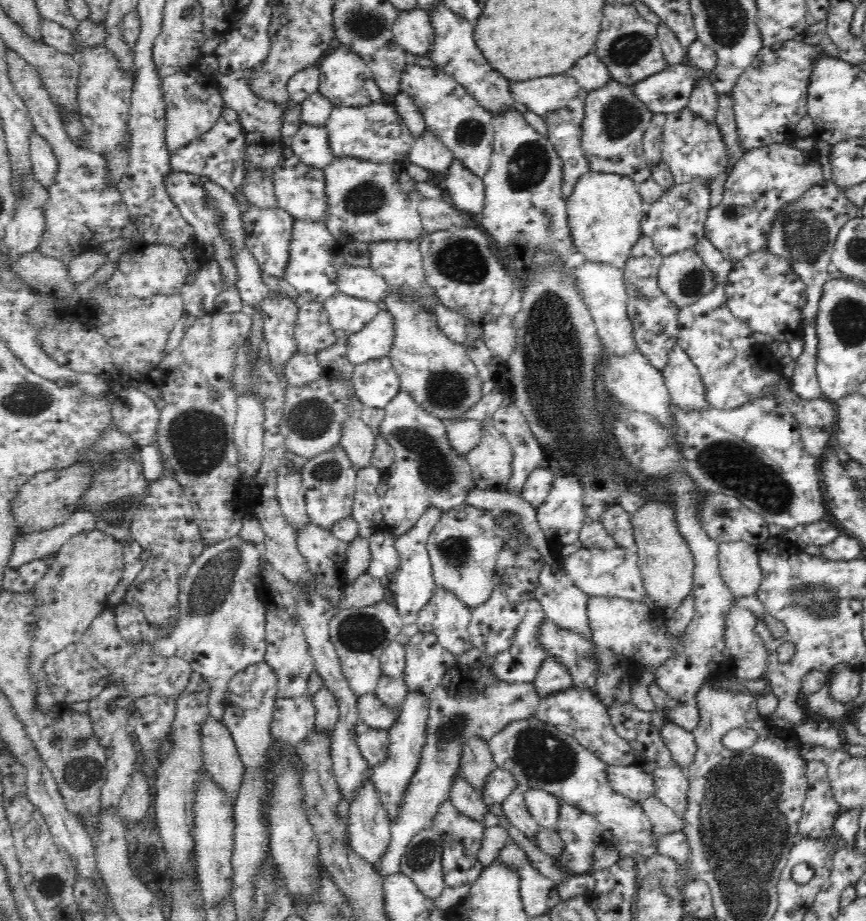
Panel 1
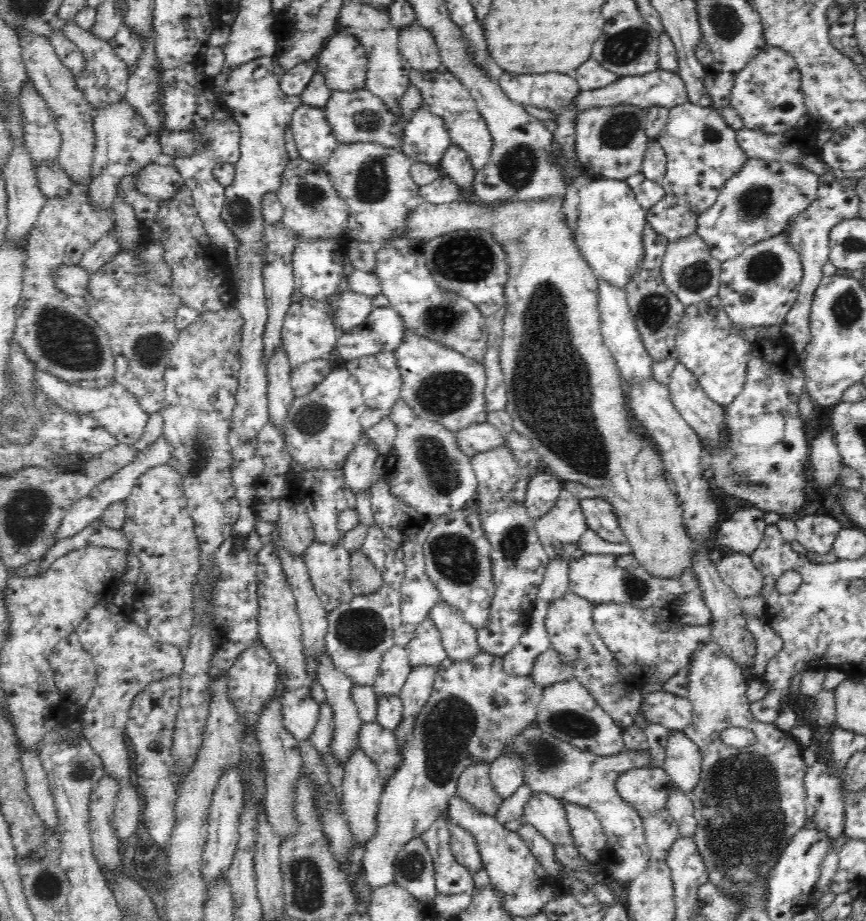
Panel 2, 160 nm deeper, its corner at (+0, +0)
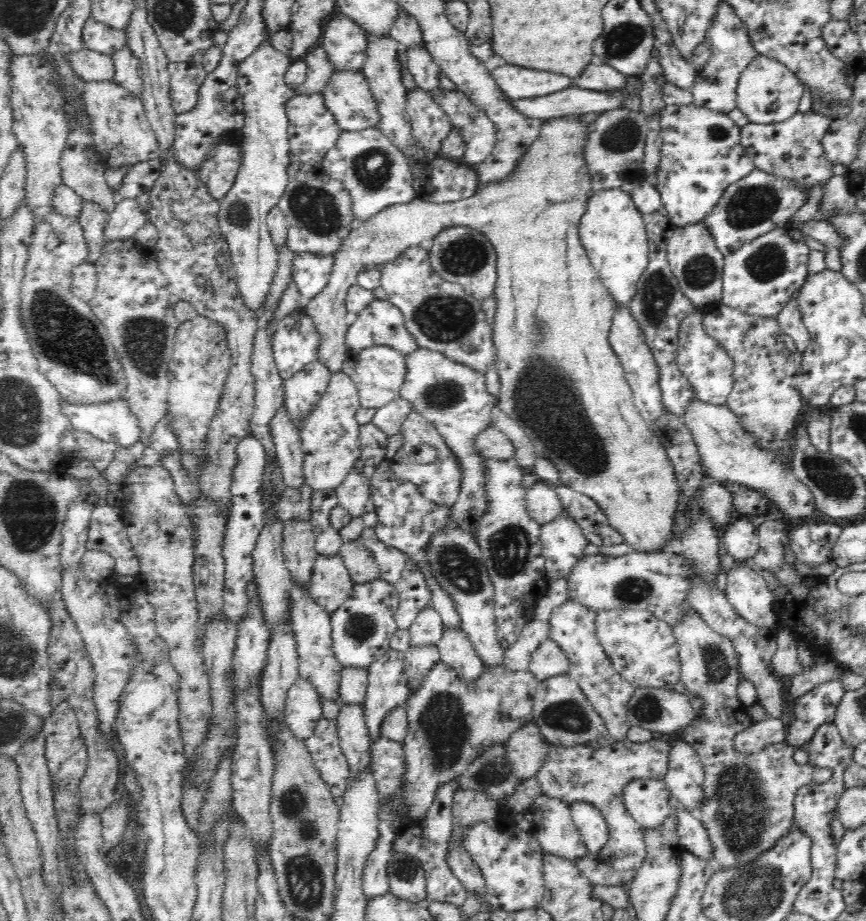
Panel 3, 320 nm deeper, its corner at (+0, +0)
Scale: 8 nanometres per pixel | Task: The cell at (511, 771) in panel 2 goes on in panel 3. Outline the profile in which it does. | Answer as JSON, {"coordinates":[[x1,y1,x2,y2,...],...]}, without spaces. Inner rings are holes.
{"coordinates":[[533,721,514,732,504,746,506,759,510,759,510,775,516,775,520,782,536,777,550,752,548,744]]}

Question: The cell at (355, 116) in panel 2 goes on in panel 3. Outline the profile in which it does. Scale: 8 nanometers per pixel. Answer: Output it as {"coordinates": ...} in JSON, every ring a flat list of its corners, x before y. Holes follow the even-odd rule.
{"coordinates":[[342,69,334,71,327,80,326,88,321,92,328,111,335,117,338,127,342,131,362,131,364,128,376,128,380,122,378,105,371,88,363,74,363,69,352,71]]}

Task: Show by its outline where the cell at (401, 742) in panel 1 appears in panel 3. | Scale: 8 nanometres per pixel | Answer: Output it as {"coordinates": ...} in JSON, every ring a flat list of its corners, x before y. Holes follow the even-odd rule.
{"coordinates":[[410,645,405,654,405,677,409,683,410,693,414,693,434,664,441,661,439,648,437,645]]}

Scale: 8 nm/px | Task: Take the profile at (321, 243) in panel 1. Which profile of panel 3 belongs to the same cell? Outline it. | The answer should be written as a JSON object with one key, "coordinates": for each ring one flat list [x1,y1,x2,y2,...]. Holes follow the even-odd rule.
{"coordinates":[[295,255,293,278,303,302,316,296,328,284,335,256]]}

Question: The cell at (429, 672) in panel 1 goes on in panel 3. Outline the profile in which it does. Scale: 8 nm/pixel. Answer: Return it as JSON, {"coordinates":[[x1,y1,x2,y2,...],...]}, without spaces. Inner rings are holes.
{"coordinates":[[432,606,420,611,409,627,411,645,437,645,445,632,442,618]]}

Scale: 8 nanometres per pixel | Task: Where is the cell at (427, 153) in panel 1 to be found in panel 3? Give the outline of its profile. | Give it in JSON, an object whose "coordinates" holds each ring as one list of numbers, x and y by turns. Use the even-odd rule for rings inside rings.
{"coordinates":[[420,87,407,91,407,116,411,119,413,139,435,157,453,128,450,118]]}

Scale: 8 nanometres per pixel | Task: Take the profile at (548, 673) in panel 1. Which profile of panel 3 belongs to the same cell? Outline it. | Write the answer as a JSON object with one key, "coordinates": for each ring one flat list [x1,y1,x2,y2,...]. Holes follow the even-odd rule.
{"coordinates":[[550,638,540,643,529,665,529,672,539,681,546,680,550,676,567,674,569,670,568,658,558,643]]}

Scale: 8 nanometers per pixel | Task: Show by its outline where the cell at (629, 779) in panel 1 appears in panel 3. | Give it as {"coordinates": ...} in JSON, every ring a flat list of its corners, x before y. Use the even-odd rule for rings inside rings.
{"coordinates":[[655,777,632,780,623,790,626,810,645,832,658,828,669,817,670,798,664,779]]}

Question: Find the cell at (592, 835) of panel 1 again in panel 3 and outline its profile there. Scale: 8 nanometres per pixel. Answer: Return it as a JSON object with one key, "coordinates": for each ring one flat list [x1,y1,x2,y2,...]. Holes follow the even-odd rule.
{"coordinates":[[586,801,569,805,574,825,580,833,584,845,591,855,596,857,605,847,609,838,608,823,602,811]]}

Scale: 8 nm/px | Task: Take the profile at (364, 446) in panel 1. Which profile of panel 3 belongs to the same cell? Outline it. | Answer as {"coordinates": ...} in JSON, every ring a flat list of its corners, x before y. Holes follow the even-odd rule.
{"coordinates":[[361,463,346,476,346,480,335,488,335,493,342,508,345,508,352,518,358,518,364,514,364,506,371,494,371,469],[360,469,363,473,360,473],[367,472,367,473,366,473]]}

